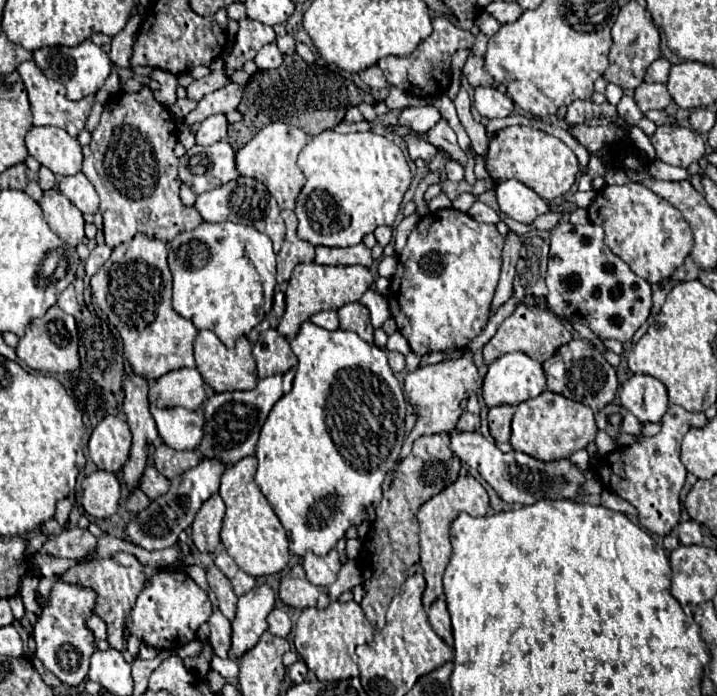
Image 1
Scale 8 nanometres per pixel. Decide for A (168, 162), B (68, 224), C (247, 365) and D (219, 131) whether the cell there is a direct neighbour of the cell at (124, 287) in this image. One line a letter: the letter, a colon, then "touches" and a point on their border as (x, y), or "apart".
A: touches (144, 234)
B: apart
C: touches (193, 349)
D: apart

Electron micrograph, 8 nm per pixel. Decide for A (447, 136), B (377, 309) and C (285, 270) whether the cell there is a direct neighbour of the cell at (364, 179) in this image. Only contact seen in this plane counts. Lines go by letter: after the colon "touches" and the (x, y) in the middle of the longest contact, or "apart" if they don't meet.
A: apart
B: apart
C: touches (298, 235)

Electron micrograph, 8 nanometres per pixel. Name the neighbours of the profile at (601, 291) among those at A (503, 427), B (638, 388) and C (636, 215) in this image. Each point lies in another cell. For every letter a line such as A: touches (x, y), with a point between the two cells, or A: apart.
A: apart
B: apart
C: touches (618, 256)

